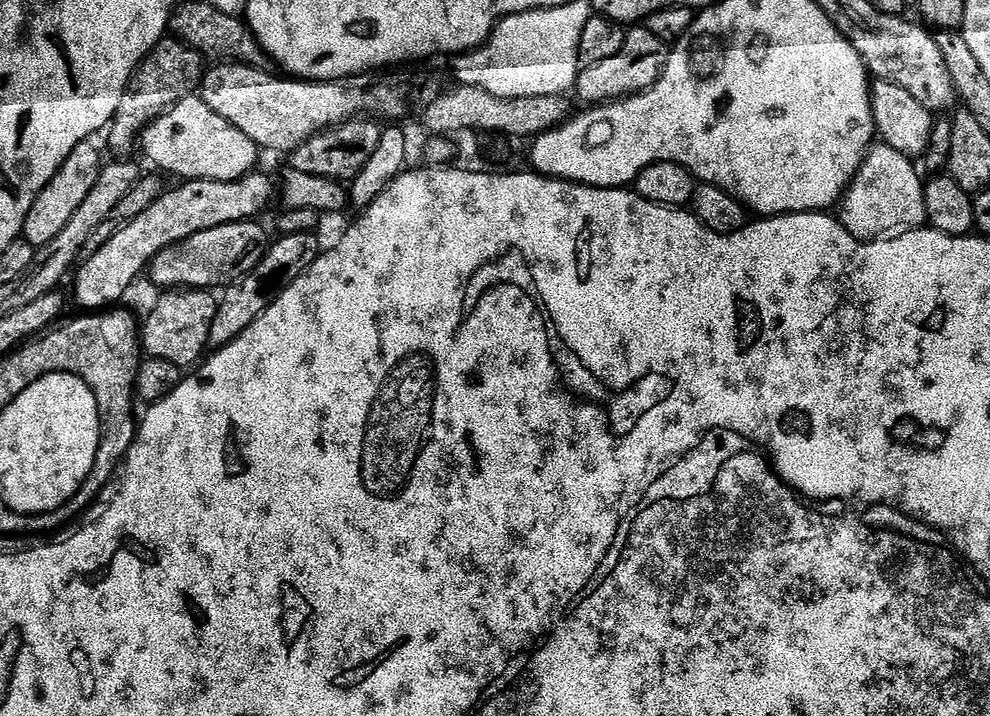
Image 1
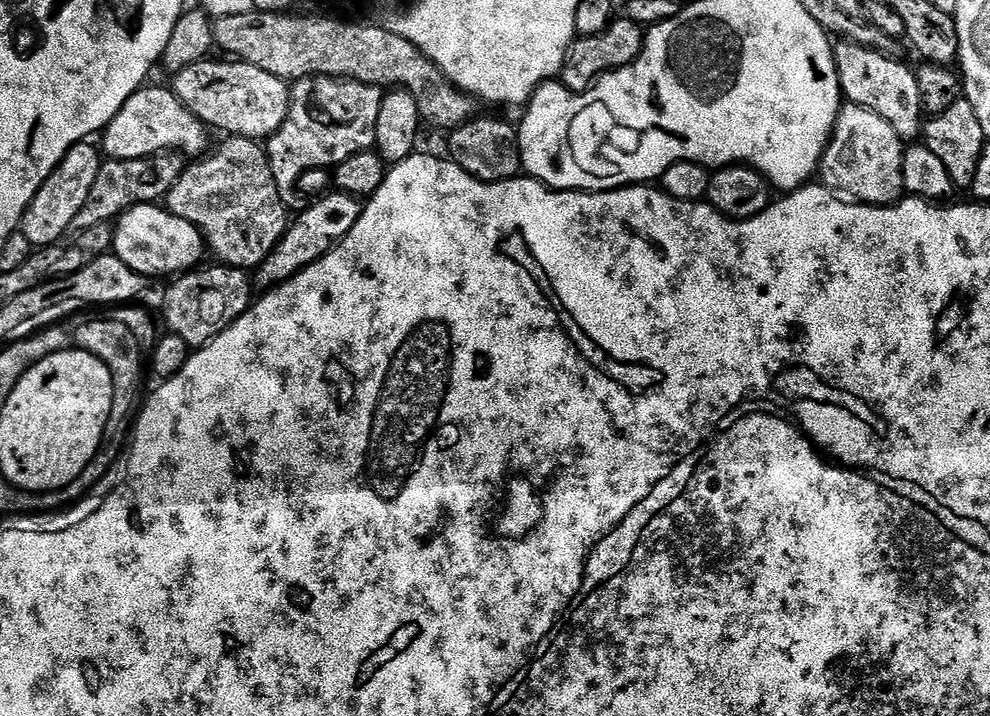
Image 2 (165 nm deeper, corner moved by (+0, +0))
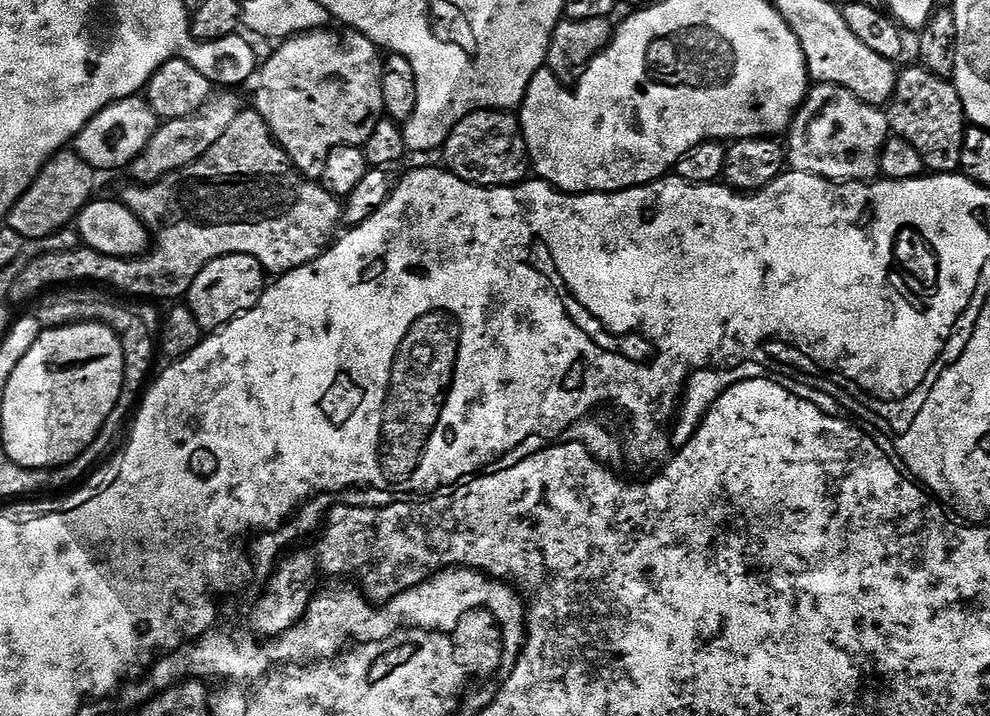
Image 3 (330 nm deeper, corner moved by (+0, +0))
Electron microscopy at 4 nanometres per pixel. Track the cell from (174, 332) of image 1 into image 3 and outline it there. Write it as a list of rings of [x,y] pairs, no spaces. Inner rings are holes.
[[[223,256],[210,262],[194,278],[186,297],[186,307],[198,318],[198,326],[211,334],[224,325],[249,312],[262,298],[266,287],[266,273],[252,256]]]

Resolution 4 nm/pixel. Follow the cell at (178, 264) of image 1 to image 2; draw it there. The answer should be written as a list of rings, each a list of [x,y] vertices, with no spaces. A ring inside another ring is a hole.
[[[159,203],[136,204],[115,223],[112,252],[142,277],[176,278],[201,267],[200,259],[206,256],[206,245],[204,235],[190,222],[186,222],[186,218],[178,218]]]

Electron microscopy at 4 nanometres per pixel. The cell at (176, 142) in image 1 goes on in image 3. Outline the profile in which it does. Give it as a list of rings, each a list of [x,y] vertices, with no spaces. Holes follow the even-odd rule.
[[[139,95],[131,96],[129,100],[120,100],[117,104],[106,106],[82,129],[74,141],[74,150],[91,168],[101,173],[112,172],[115,168],[127,169],[142,150],[146,150],[146,142],[155,134],[158,127],[158,117],[148,105],[147,99]]]

